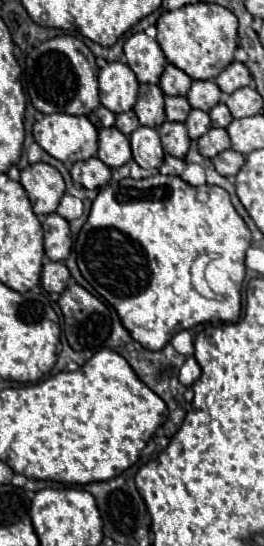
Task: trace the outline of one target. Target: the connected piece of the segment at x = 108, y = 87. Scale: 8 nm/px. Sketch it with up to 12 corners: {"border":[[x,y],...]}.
{"border":[[126,63],[98,75],[102,105],[116,115],[138,99],[138,79]]}

